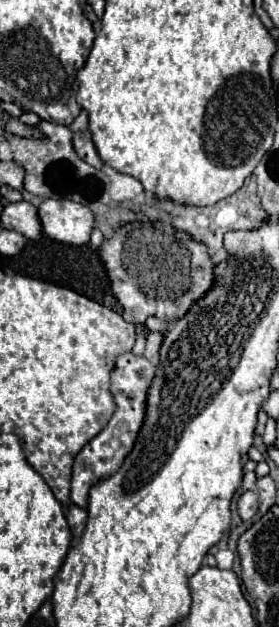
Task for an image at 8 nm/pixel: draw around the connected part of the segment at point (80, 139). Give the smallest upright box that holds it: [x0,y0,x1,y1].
[73,132,105,170]

